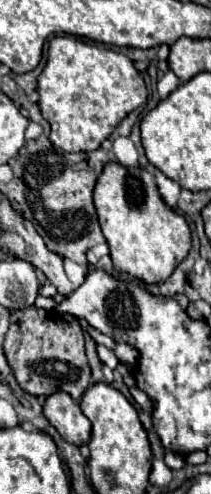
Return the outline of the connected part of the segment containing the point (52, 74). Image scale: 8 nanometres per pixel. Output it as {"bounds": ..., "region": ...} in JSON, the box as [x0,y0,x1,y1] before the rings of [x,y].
{"bounds":[37,37,147,151],"region":[[[53,37],[47,49],[47,65],[37,81],[39,109],[49,121],[49,141],[63,151],[93,151],[97,149],[115,129],[115,125],[133,109],[147,101],[147,87],[133,61],[123,53],[107,49],[105,45],[85,43],[75,37]]]}

